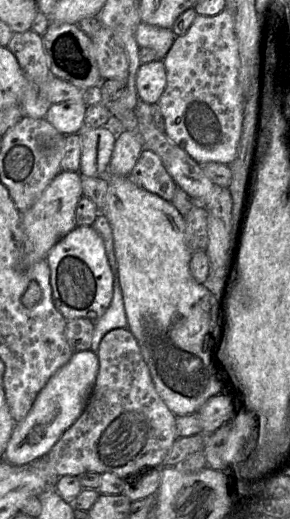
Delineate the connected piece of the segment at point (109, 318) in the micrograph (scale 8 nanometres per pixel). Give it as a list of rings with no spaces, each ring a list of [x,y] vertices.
[[[119,273],[115,274],[115,287],[113,298],[106,312],[97,322],[94,322],[95,329],[90,350],[97,353],[102,338],[111,330],[127,328],[127,317],[124,308],[124,301],[119,281]]]

